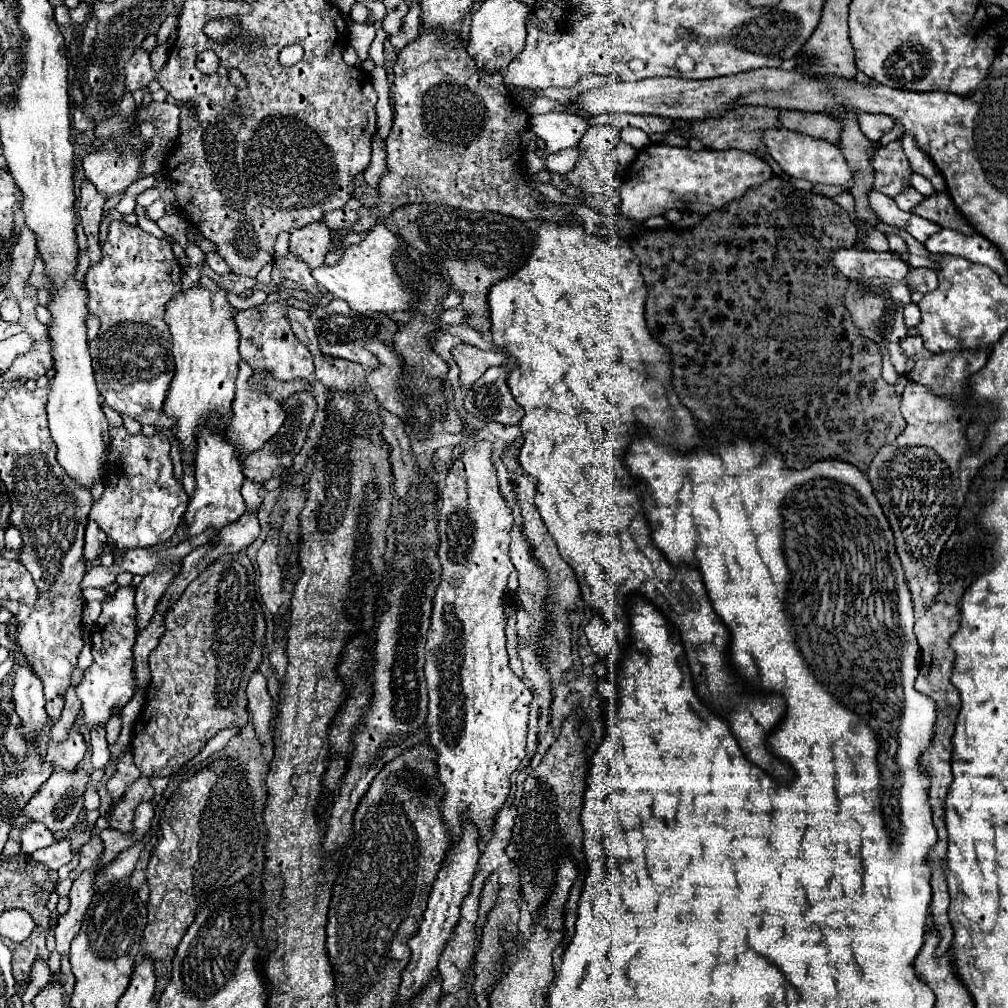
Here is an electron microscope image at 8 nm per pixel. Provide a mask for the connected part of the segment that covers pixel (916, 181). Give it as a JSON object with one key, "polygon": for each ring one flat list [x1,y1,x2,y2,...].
{"polygon":[[911,178,911,186,913,186,917,192,921,192,923,196,935,194,935,188,933,188,933,184,931,184,927,178]]}

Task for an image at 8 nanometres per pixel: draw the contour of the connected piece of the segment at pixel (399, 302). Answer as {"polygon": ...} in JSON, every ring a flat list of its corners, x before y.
{"polygon":[[375,226,367,238,355,246,349,246,343,252,343,258,335,266,323,264,321,268,315,268,311,274,317,280,317,284,333,294,333,298,341,298,349,304,355,312,365,310,379,310,379,312,411,312,415,308,417,298,425,290,423,286,417,286,413,280,403,280,395,266,395,254,405,246,401,238,387,230,385,226]]}

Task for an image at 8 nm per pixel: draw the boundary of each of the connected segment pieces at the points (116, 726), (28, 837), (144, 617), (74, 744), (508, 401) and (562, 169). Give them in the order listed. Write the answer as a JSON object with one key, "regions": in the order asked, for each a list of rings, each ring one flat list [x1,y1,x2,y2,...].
{"regions":[[[117,714,117,718,107,722,107,742,109,742,109,746,113,746,117,742,119,732,121,732,121,720,119,720,119,714]],[[29,822,21,830,21,844,23,844,23,852,25,854,31,854,31,852,35,852,39,848,47,848,53,842,55,842,55,834,49,832,39,822]],[[157,570,155,574,149,574,143,578,143,582,135,588,135,626,137,632,145,630,147,624,151,622,159,598,165,594,171,582,171,572,169,570]],[[77,724,69,730,69,738,61,744,49,742,47,744,47,754,45,754,45,762,53,768,63,768,69,772,77,770,77,764,83,760,85,756,85,740,77,728]],[[513,362,507,366,495,366,487,370,465,394,463,408,481,422,519,424,523,408,515,402,507,388,507,376,515,368]],[[567,148,567,150,559,150,555,154,549,154,547,156,547,170,557,172,557,174,567,174,575,168,577,158,579,158,577,148]]]}

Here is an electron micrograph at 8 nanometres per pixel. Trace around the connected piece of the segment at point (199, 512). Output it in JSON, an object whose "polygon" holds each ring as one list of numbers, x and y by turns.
{"polygon":[[205,428,197,434,195,480,197,480,197,488,195,488,193,498,183,516,183,538,189,540,193,536,199,536,205,530,213,530,209,544,215,544,219,530,225,524,237,522,239,516,247,510,243,498,241,498,241,484,245,480,243,472,241,472,241,462,237,458,235,448,229,446,229,442,225,442,223,430,215,432,215,430]]}

